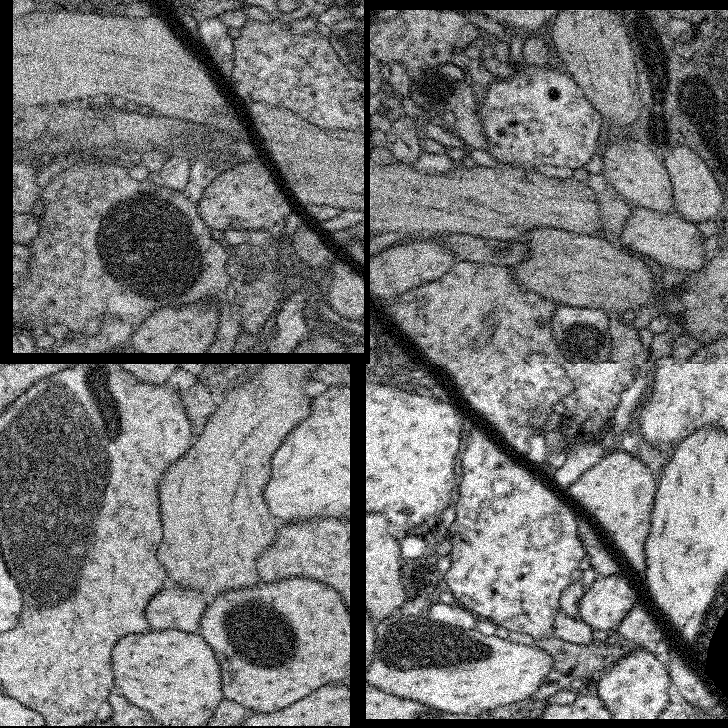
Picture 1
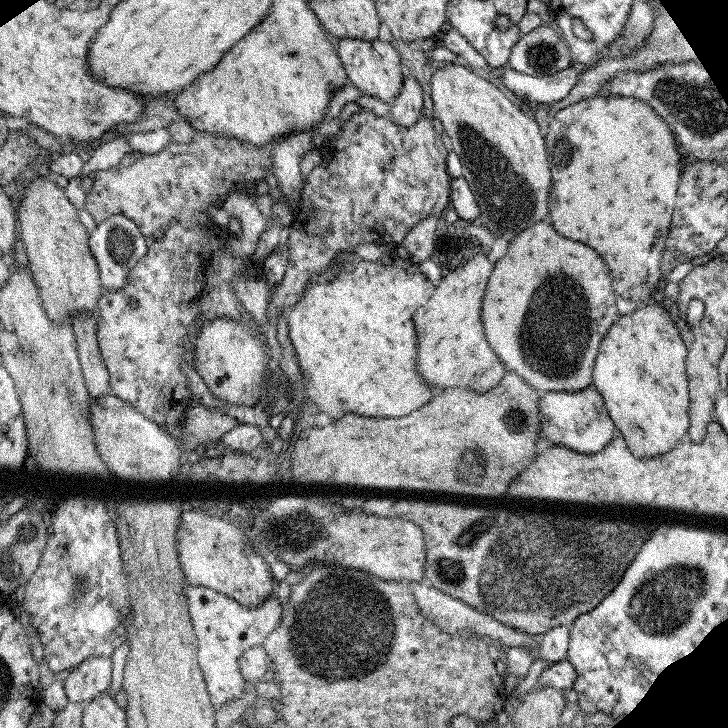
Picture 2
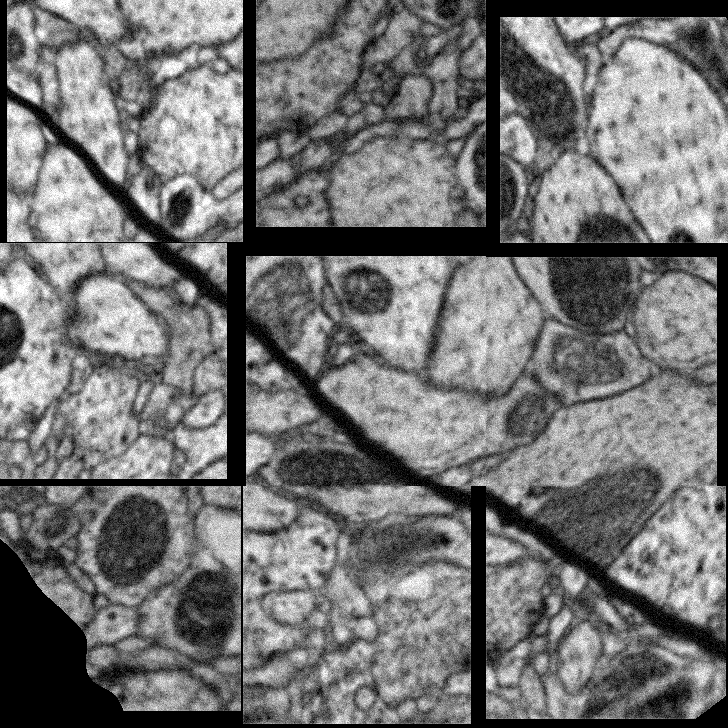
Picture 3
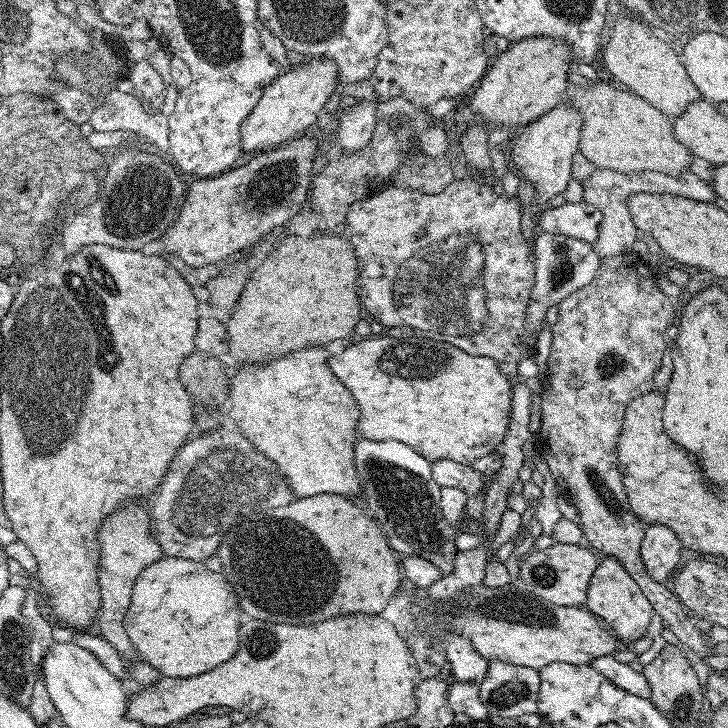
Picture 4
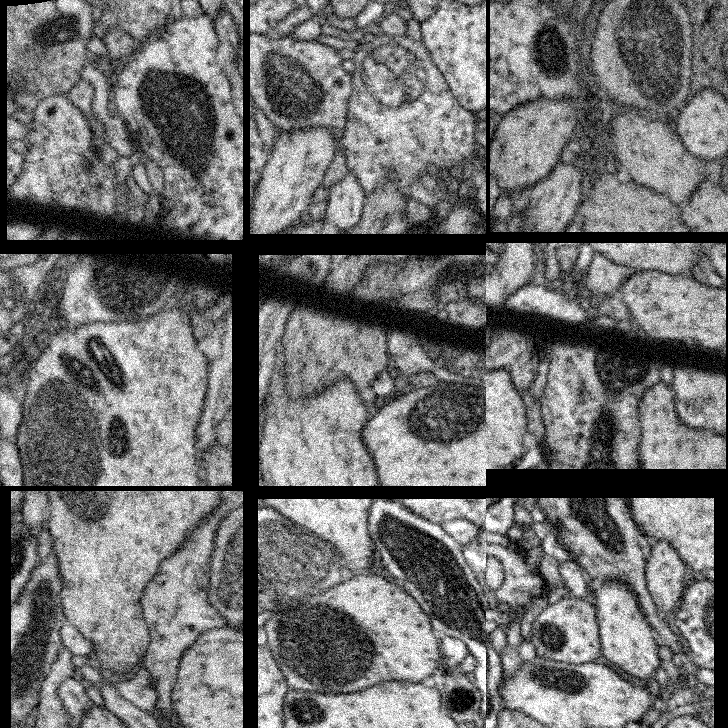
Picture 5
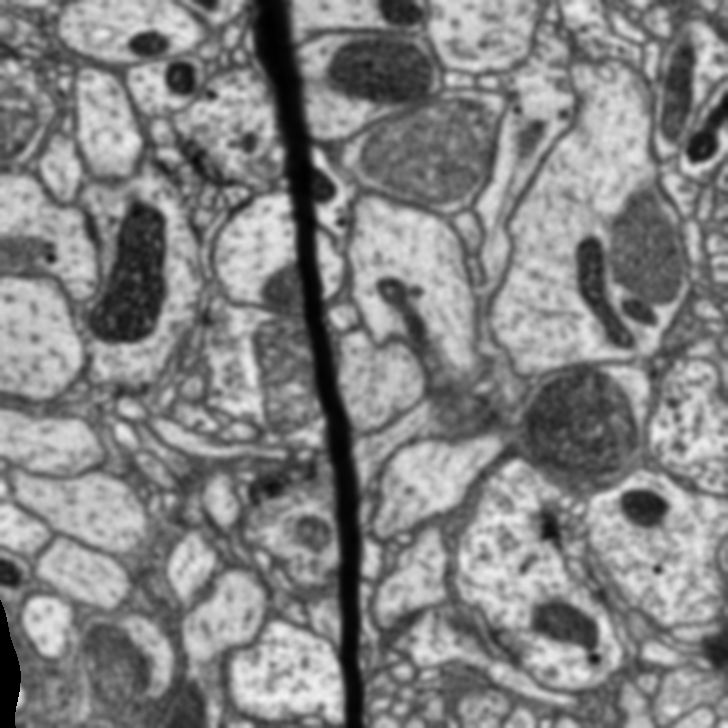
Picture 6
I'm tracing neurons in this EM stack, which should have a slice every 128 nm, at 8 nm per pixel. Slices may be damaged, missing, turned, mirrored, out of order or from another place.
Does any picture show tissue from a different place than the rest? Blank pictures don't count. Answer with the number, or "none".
none

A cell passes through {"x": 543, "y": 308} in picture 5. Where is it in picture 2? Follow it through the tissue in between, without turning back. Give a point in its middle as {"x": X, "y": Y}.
{"x": 119, "y": 240}

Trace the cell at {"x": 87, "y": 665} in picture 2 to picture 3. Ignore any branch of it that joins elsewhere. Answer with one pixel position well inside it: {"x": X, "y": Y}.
{"x": 113, "y": 621}

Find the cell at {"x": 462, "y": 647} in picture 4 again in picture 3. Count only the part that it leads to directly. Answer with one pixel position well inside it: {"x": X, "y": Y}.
{"x": 575, "y": 21}

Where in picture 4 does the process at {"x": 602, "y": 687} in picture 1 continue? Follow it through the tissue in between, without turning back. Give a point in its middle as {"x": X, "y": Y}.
{"x": 614, "y": 595}

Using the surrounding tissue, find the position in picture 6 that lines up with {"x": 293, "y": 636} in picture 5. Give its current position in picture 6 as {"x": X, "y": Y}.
{"x": 423, "y": 77}

